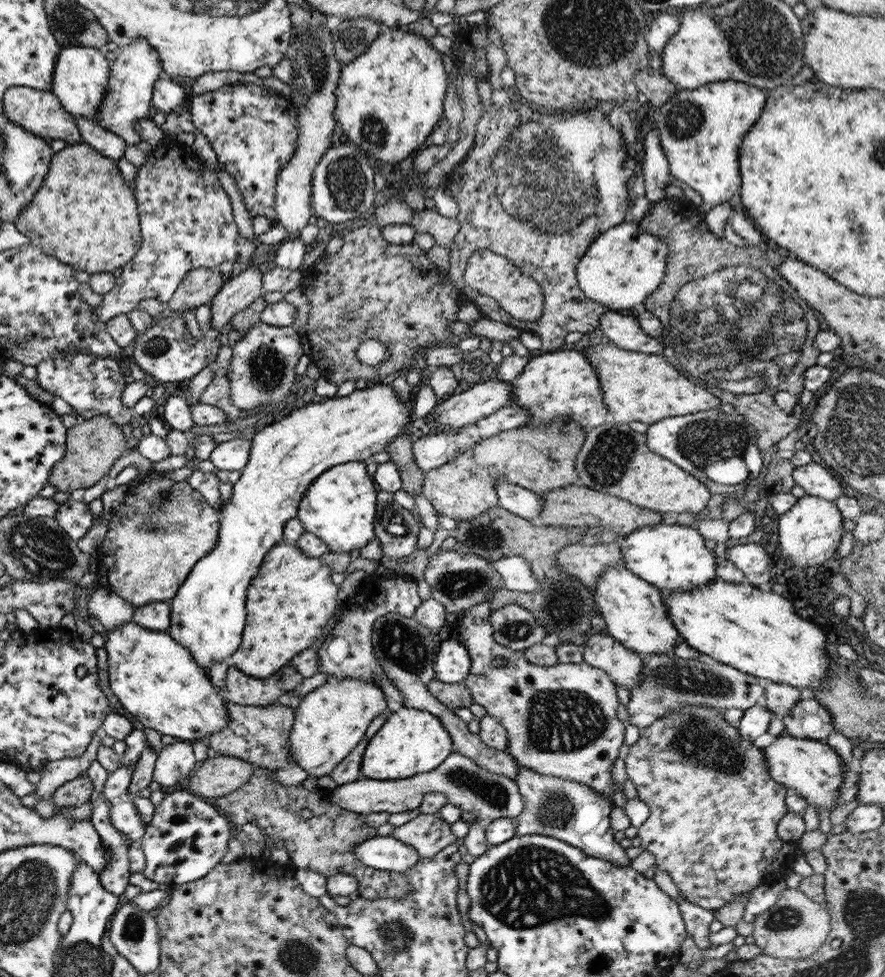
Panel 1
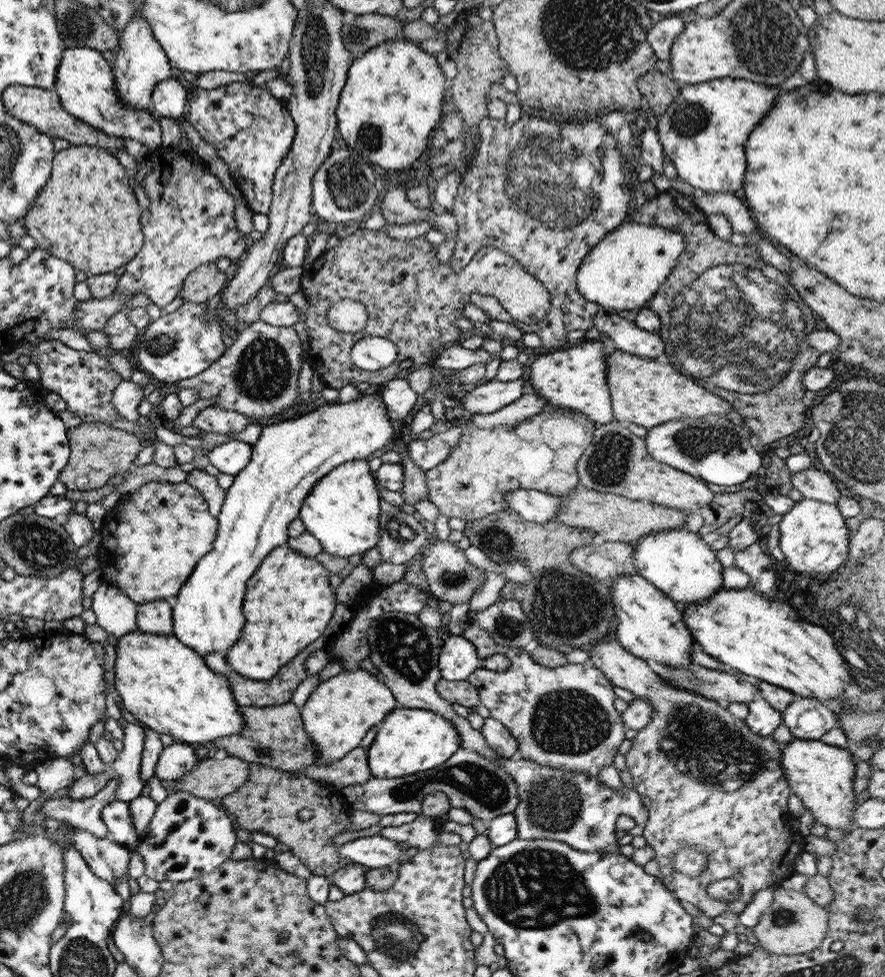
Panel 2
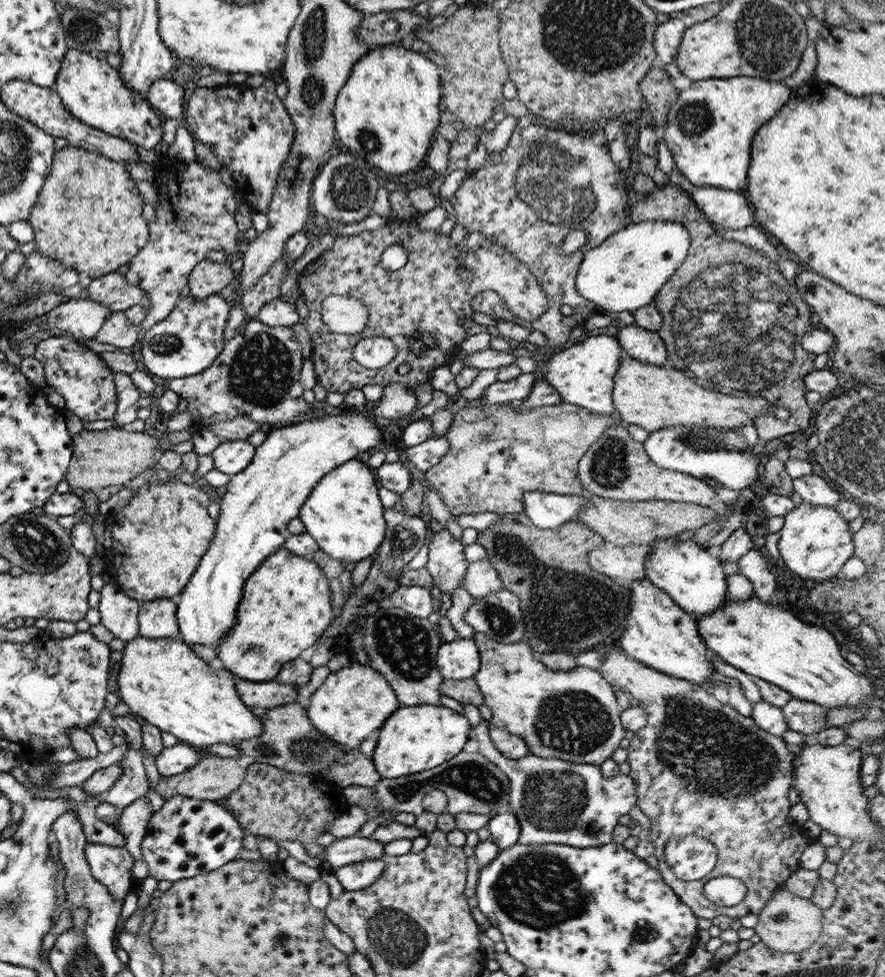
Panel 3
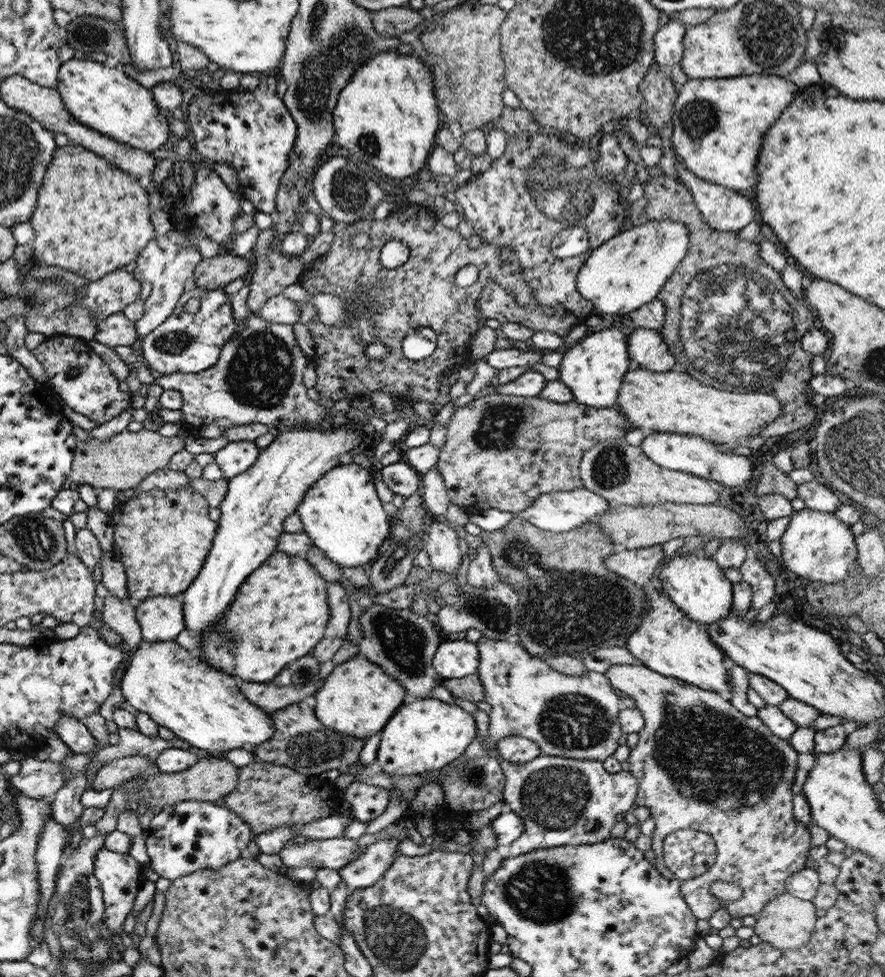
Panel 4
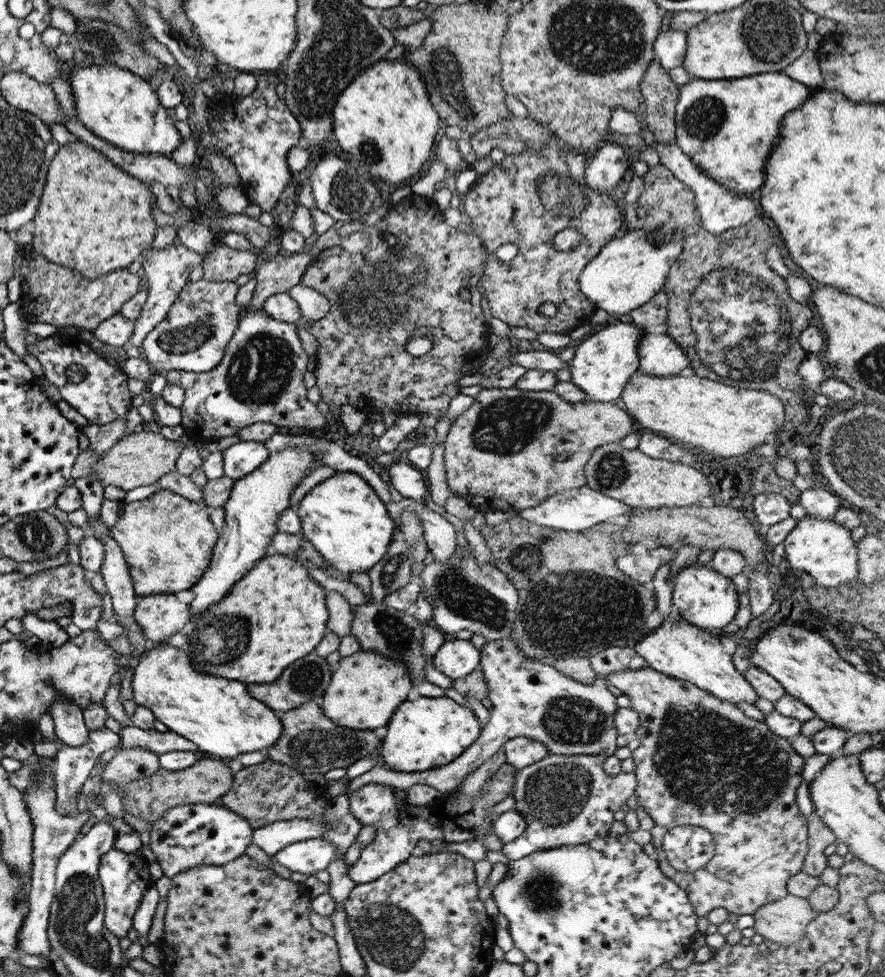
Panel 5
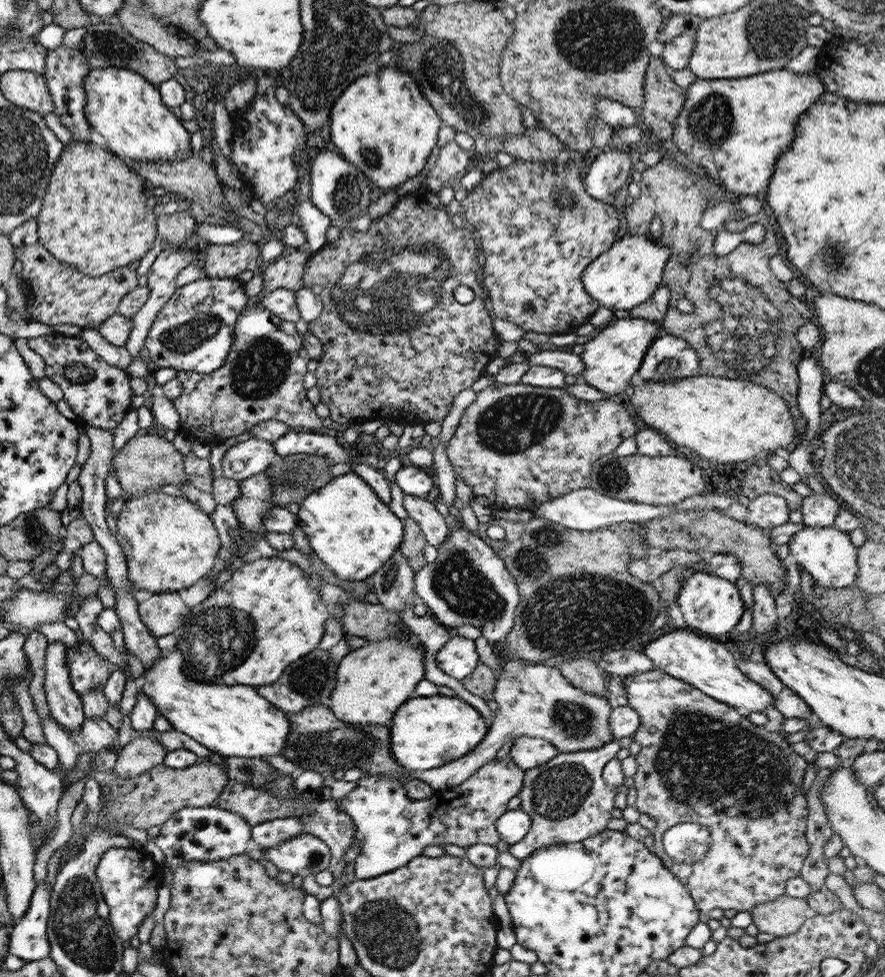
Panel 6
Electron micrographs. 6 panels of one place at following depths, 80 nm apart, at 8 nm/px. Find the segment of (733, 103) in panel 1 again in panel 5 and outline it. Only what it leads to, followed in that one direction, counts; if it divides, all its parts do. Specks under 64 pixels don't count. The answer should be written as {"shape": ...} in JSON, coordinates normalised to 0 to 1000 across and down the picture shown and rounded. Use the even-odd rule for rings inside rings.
{"shape":[[[882,73],[823,82],[782,81],[767,90],[762,108],[762,148],[779,162],[783,170],[810,188],[835,200],[853,197],[862,188],[864,165],[878,145],[886,119],[907,106],[919,93]]]}

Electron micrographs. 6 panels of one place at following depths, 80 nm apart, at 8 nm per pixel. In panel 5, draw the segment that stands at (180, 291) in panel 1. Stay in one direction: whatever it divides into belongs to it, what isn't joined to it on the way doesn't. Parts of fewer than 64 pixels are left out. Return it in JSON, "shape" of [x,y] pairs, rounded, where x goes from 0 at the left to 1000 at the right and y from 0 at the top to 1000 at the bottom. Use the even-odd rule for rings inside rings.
{"shape":[[[242,249],[229,260],[226,268],[228,286],[241,289],[264,288],[271,280],[285,279],[293,267],[292,258],[285,252],[270,257]]]}

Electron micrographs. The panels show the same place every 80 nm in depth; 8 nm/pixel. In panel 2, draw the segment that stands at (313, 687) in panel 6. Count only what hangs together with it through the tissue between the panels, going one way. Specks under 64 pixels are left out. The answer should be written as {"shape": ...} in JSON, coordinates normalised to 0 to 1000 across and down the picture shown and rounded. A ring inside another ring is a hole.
{"shape":[[[342,665],[322,679],[304,696],[284,696],[260,686],[255,689],[264,718],[271,724],[305,724],[323,720],[336,701],[347,691],[342,682],[347,667]]]}

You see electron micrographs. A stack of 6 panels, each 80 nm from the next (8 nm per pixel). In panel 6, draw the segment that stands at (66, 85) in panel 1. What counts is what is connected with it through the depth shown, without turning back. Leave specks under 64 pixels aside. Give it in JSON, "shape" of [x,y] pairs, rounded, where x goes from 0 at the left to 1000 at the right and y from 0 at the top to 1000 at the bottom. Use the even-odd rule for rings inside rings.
{"shape":[[[119,67],[98,74],[94,80],[95,120],[105,138],[132,162],[148,166],[202,166],[216,162],[211,127],[198,120],[181,101],[176,88],[155,76]]]}

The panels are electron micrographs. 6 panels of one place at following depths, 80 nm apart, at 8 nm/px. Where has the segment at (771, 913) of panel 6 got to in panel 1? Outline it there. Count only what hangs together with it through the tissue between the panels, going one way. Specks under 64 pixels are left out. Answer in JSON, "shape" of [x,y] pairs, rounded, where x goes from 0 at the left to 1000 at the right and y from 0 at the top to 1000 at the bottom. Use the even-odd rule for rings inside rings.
{"shape":[[[888,909],[876,925],[850,944],[852,966],[873,981],[910,981],[922,974],[938,953],[938,940],[929,924],[919,923],[898,909]]]}

